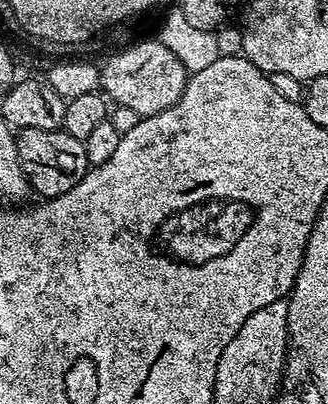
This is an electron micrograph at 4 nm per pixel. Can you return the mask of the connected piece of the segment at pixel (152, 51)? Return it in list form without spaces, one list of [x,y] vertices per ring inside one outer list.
[[[158,39],[139,42],[113,55],[101,68],[101,88],[118,107],[129,108],[139,117],[148,118],[171,108],[183,95],[189,72],[181,60]]]

